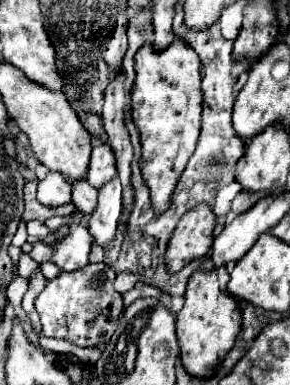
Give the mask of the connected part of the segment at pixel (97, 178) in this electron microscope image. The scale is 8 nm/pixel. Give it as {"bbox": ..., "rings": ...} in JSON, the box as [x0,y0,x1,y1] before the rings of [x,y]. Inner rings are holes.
{"bbox":[87,143,117,187],"rings":[[[109,143],[95,145],[93,147],[93,153],[91,153],[87,181],[93,187],[101,187],[103,183],[107,183],[115,175],[117,175],[117,169],[115,169],[115,153],[113,153],[111,145]]]}

